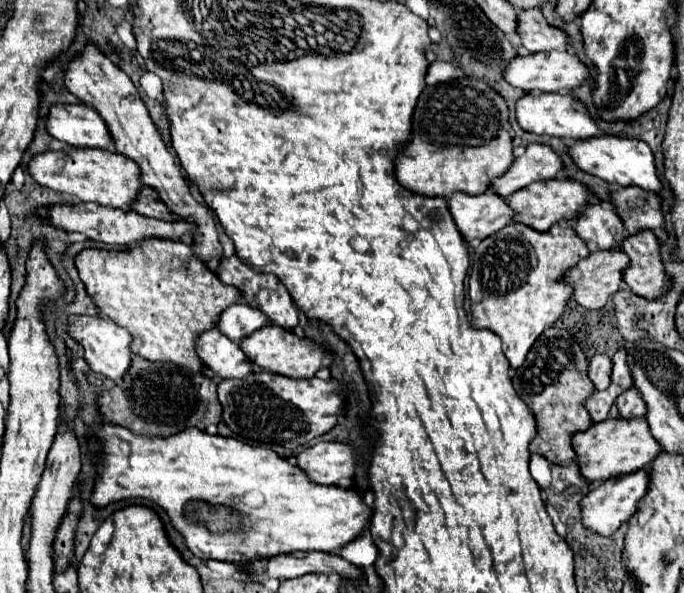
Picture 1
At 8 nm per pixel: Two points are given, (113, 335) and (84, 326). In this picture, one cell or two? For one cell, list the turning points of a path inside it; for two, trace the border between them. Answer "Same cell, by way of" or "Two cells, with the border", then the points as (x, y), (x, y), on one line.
Same cell, by way of (99, 332)

